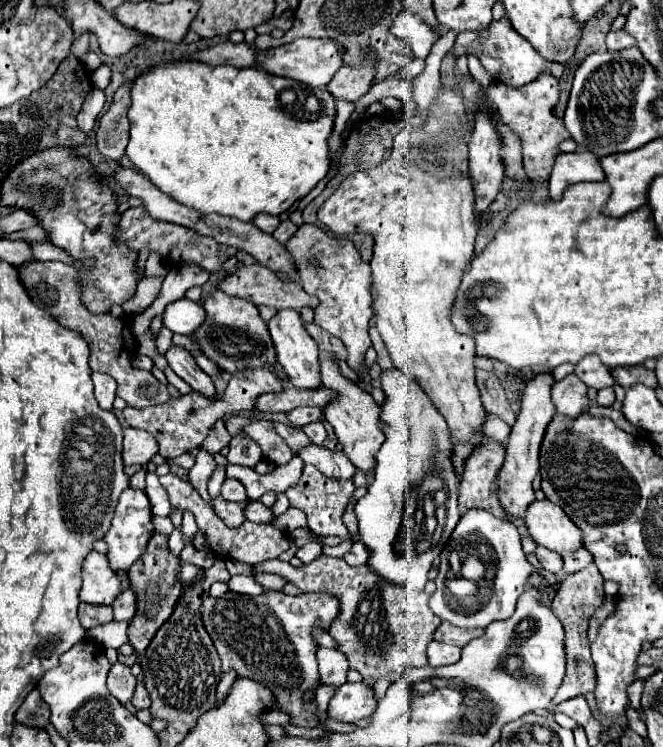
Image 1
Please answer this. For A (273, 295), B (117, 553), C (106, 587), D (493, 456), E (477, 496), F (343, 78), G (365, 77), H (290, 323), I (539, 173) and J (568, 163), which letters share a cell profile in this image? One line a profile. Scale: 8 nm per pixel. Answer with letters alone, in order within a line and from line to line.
A
B
C
D E
F G
H
I
J

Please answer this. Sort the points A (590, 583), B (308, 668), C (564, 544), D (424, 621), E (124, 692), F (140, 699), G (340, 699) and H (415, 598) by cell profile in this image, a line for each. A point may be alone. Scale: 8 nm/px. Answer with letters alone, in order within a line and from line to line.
A
B
C
D H
E
F
G

